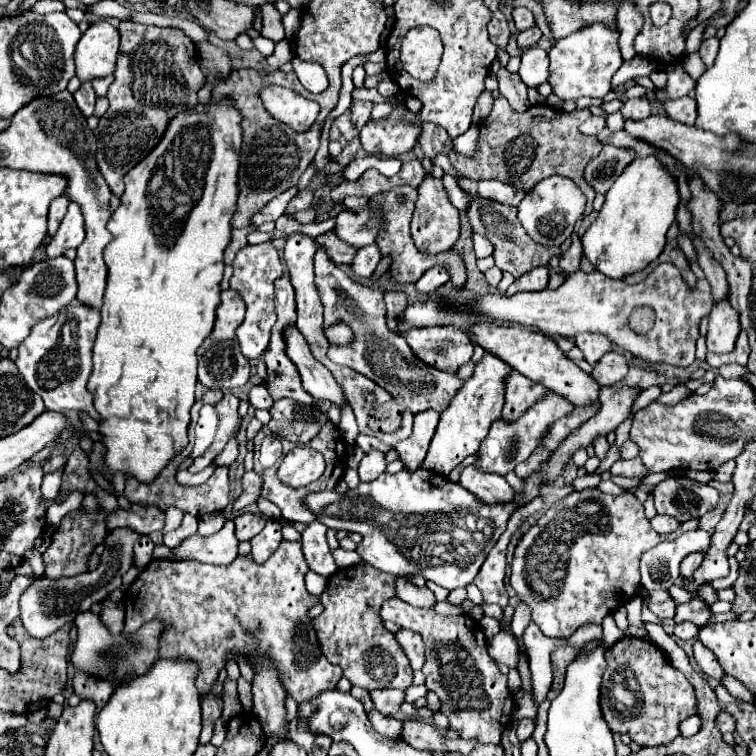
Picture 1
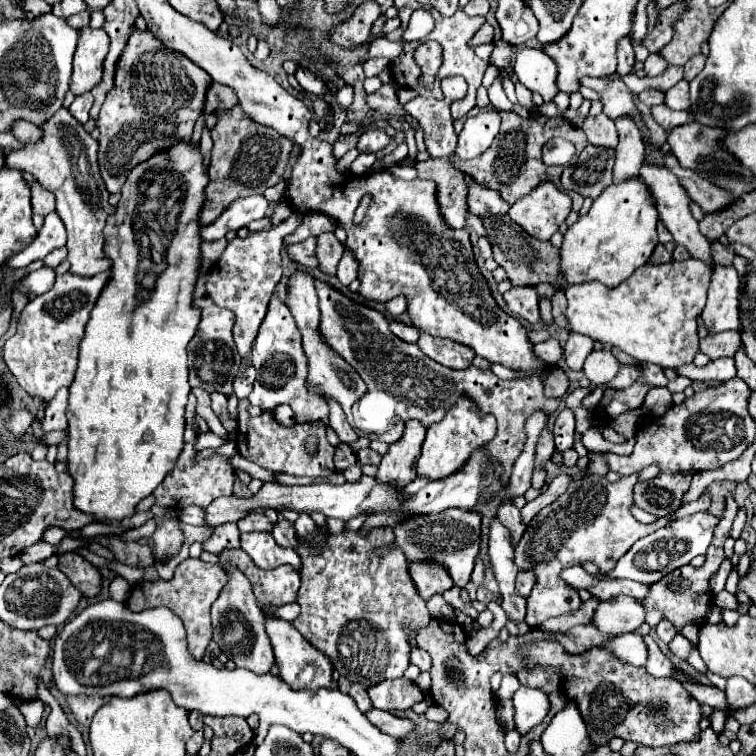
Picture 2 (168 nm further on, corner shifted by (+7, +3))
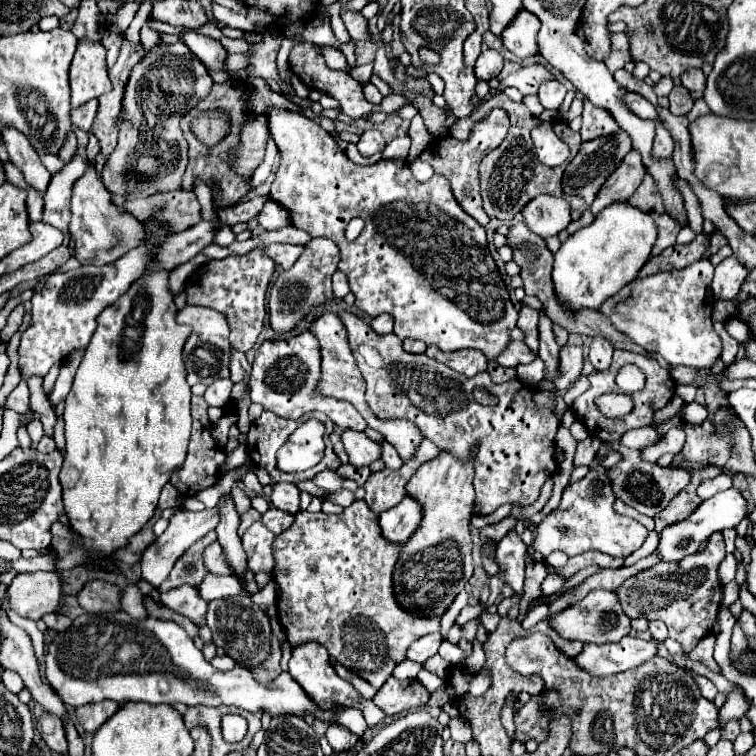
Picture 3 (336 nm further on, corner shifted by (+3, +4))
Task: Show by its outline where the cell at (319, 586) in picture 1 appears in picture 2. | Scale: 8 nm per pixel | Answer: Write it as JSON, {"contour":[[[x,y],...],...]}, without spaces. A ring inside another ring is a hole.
{"contour":[[[251,532],[241,534],[241,548],[253,558],[259,568],[276,568],[279,564],[289,564],[300,573],[301,559],[297,552],[277,546],[271,532]]]}

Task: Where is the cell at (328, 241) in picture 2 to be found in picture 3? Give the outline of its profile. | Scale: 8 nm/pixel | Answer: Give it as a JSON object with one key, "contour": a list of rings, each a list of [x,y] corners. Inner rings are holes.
{"contour":[[[311,239],[301,257],[295,261],[293,267],[281,271],[277,279],[269,287],[269,317],[271,317],[271,329],[275,333],[287,333],[293,331],[313,307],[319,307],[333,299],[331,291],[331,275],[337,271],[339,263],[339,251],[337,245],[329,239]]]}

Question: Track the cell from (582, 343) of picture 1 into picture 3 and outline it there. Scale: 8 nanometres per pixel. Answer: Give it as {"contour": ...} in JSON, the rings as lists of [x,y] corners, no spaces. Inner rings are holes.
{"contour":[[[565,345],[559,349],[559,375],[553,377],[557,391],[567,389],[575,379],[579,379],[583,369],[583,349],[577,345]]]}

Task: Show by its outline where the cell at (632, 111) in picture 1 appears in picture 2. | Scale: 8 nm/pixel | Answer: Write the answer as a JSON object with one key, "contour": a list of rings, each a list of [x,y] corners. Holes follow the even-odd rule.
{"contour":[[[619,116],[615,120],[615,126],[617,126],[617,132],[621,134],[621,140],[615,150],[617,164],[613,168],[613,182],[619,182],[631,176],[639,176],[645,144],[639,132],[639,126],[631,116]]]}

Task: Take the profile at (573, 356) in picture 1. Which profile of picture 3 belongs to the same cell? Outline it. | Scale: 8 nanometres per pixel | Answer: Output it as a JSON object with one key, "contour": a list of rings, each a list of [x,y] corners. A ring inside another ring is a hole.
{"contour":[[[511,341],[503,353],[499,353],[495,357],[495,361],[503,367],[517,367],[521,363],[531,363],[535,359],[535,355],[529,351],[529,347],[525,347],[523,341]]]}

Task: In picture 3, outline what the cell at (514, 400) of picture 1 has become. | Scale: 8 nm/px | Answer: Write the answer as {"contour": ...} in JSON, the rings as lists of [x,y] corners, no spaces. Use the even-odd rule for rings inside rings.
{"contour":[[[343,313],[341,319],[349,331],[349,345],[357,365],[367,381],[367,403],[377,417],[413,419],[423,437],[463,463],[471,459],[471,449],[479,447],[473,459],[473,487],[477,491],[475,503],[483,515],[495,513],[505,503],[531,505],[537,501],[541,485],[557,471],[555,433],[559,423],[553,393],[527,389],[519,381],[497,385],[487,371],[465,377],[427,355],[405,353],[395,333],[377,335],[367,323],[349,313]],[[477,387],[497,395],[499,405],[487,407],[477,403],[473,397]]]}

